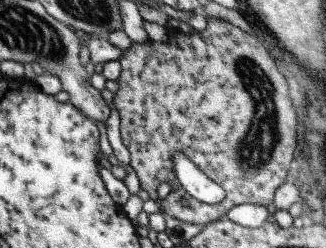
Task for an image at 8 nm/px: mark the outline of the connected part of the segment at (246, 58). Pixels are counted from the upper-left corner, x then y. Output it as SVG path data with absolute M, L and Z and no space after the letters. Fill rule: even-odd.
M207 17L207 27L193 35L169 31L165 43L131 43L119 63L119 91L113 103L119 111L121 141L131 155L129 167L135 171L141 189L149 193L149 199L157 199L157 185L167 183L171 187L169 195L161 201L167 217L175 217L181 223L207 225L237 205L251 203L265 207L273 203L275 191L285 183L285 173L293 163L293 149L297 149L297 113L291 105L283 73L255 37L223 19ZM173 151L185 153L211 181L223 187L223 201L215 205L201 203L185 193L169 159Z

